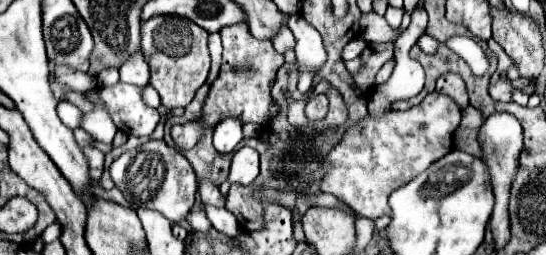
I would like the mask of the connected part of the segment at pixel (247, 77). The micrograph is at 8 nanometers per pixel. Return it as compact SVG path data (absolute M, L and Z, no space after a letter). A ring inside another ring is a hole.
M245 22L225 26L219 34L223 40L223 64L219 78L211 84L209 96L203 106L203 118L201 118L203 126L199 122L189 122L171 128L171 136L181 150L193 148L201 138L205 126L213 128L217 122L221 122L227 116L235 116L241 118L241 122L253 122L253 124L263 124L269 118L269 104L273 104L271 86L275 82L275 74L279 66L285 62L283 54L279 54L273 48L271 40L259 40L251 36Z

